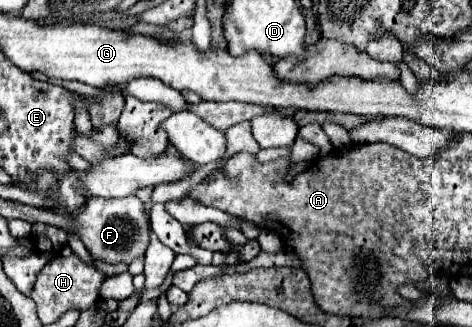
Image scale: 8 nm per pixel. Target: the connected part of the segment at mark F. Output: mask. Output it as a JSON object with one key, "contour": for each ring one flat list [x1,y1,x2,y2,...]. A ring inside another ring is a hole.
{"contour":[[137,196,125,198,89,198,83,214,77,216,75,234,85,242,87,250,107,262,127,262,131,264,137,256,145,254,149,246,149,218,143,212,143,202]]}

